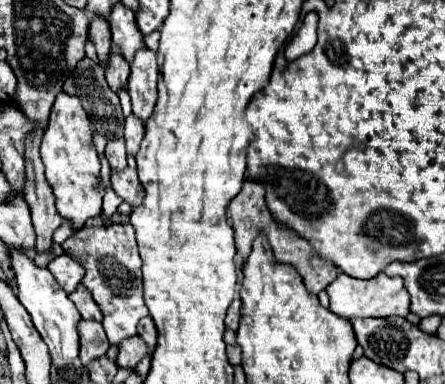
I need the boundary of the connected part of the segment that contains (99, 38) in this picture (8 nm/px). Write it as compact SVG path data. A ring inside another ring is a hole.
M93 17L91 25L89 25L89 39L95 43L97 47L97 57L101 59L101 65L107 67L109 65L109 55L111 55L111 31L109 31L109 23L101 17Z

